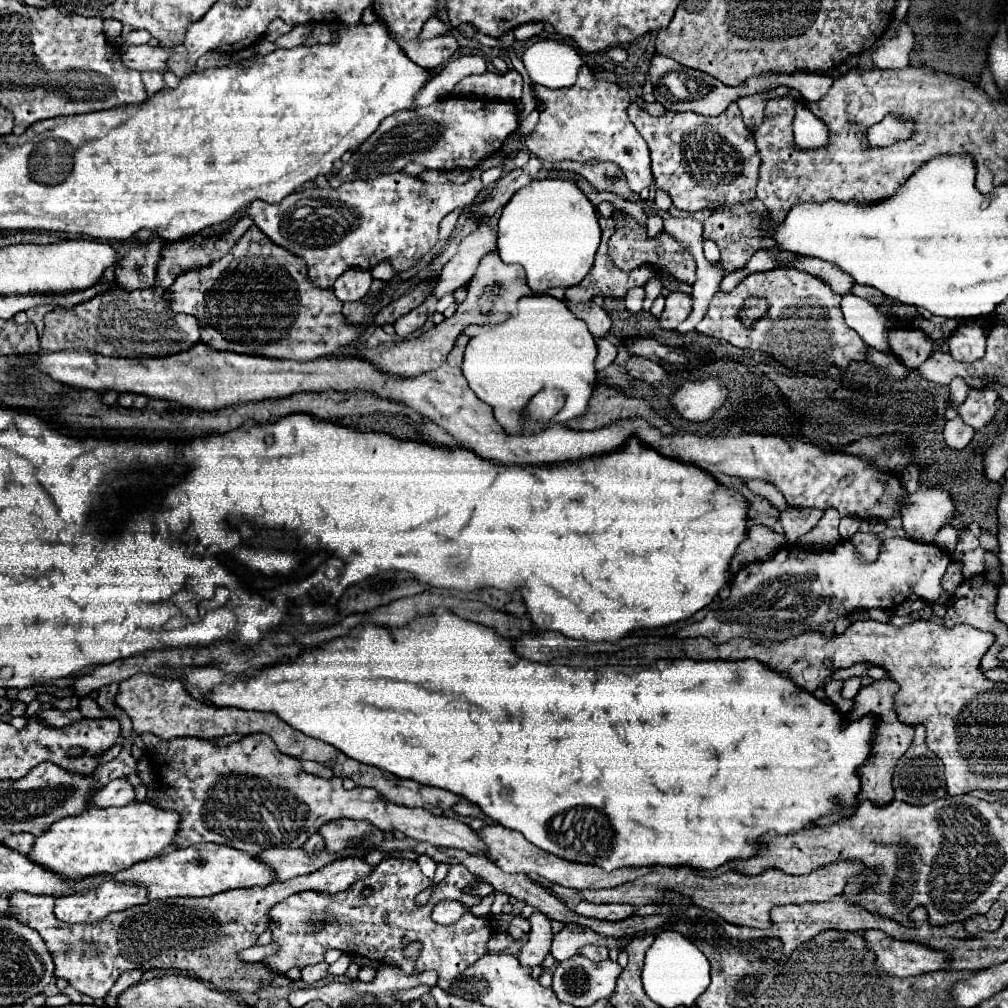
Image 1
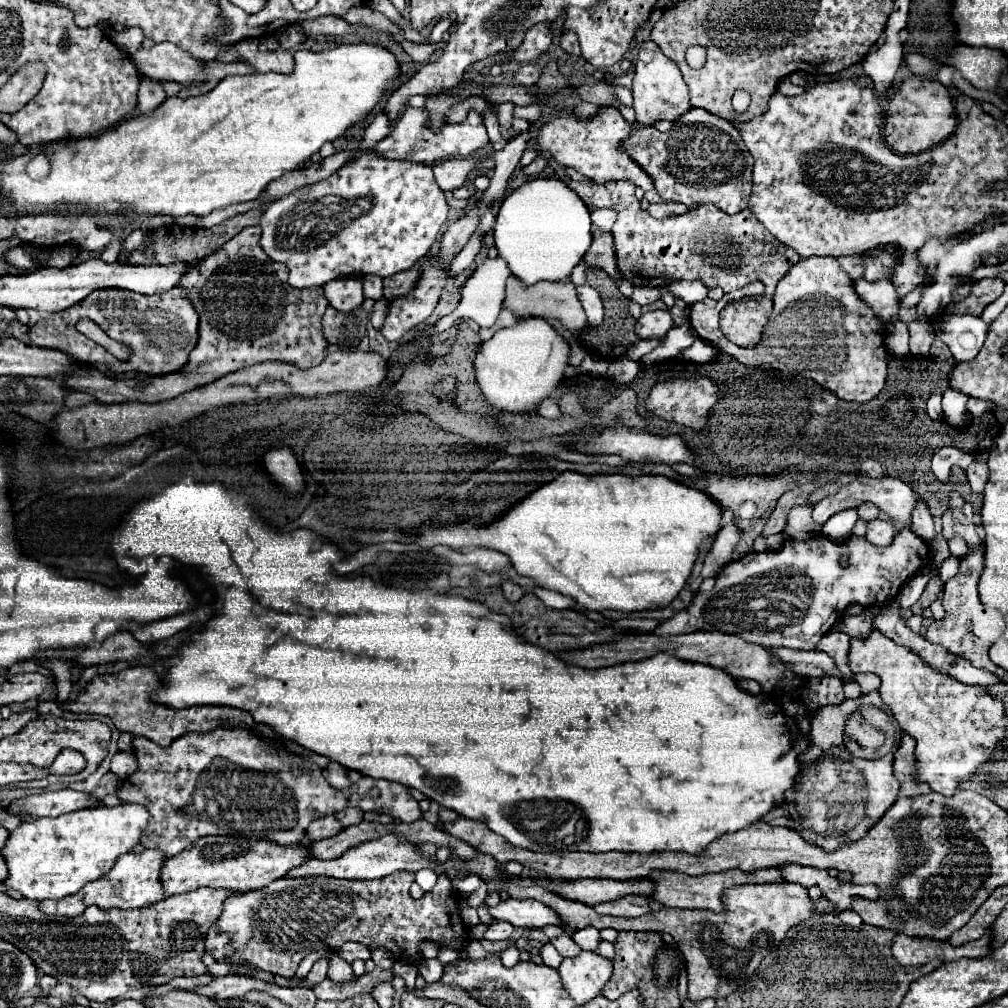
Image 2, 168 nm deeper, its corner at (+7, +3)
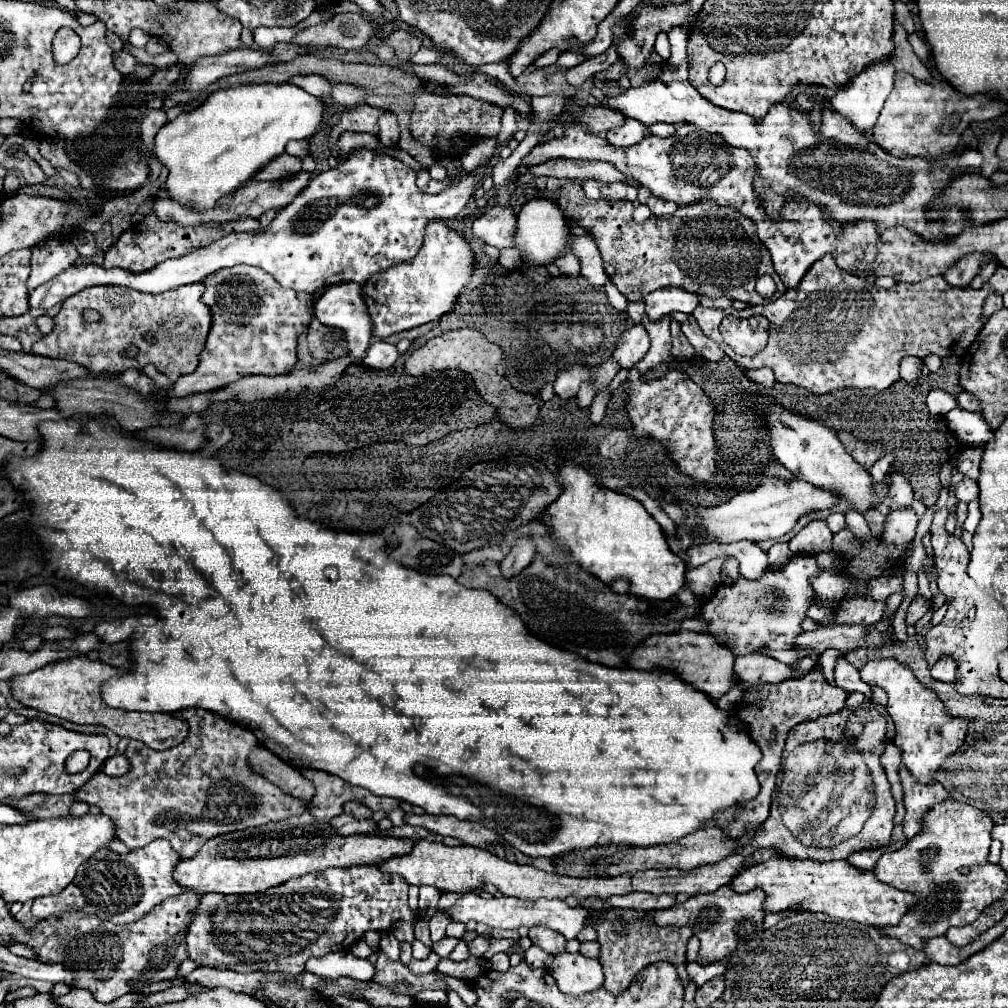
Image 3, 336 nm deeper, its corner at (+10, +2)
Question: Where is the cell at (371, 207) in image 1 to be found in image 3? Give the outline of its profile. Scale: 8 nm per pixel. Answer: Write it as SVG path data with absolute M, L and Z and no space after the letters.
M361 147L349 153L337 167L313 177L309 185L275 215L267 229L225 235L209 247L167 259L143 273L123 271L121 267L105 269L95 263L73 265L55 279L35 287L29 295L29 307L51 309L77 291L95 285L123 285L157 295L187 283L197 283L213 271L239 263L257 265L271 273L281 287L305 293L315 293L343 281L365 283L369 277L409 261L423 245L425 227L433 221L441 221L441 217L455 217L467 205L477 185L469 175L467 181L439 195L429 195L419 191L415 177L417 173L395 157Z

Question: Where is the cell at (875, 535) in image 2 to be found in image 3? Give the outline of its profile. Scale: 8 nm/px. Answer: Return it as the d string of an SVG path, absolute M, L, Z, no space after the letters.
M909 507L897 509L885 517L883 533L879 539L885 541L887 545L907 545L913 541L915 529L917 529L917 515Z

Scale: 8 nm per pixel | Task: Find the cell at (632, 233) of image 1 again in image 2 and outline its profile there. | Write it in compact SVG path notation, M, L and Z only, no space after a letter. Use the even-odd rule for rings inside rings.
M568 182L568 186L594 208L612 208L618 212L612 236L616 248L616 266L622 278L632 286L666 286L670 280L702 280L711 289L720 287L724 292L734 292L752 282L762 282L774 290L780 278L800 260L800 256L786 244L778 242L754 218L750 210L734 216L718 210L714 204L702 204L676 218L654 220L636 200L636 185L632 182ZM712 254L720 256L720 264L706 262Z

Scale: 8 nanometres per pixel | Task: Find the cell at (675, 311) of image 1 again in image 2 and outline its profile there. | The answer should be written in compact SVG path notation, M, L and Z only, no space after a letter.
M654 310L646 312L638 318L634 332L642 340L652 340L652 338L664 338L666 332L672 328L672 316L668 310Z

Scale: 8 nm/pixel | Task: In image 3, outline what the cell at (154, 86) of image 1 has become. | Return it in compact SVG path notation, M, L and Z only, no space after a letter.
M147 107L145 115L141 119L141 125L139 125L141 139L143 139L143 143L147 147L151 147L151 139L155 137L155 131L159 131L161 123L165 123L165 121L167 121L165 109L151 109L151 107Z

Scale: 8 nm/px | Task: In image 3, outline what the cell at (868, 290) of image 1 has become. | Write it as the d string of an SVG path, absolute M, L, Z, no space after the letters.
M989 293L989 297L985 299L985 305L983 305L983 323L995 313L995 311L999 311L1003 307L1003 299L1001 299L1001 295L999 293Z

